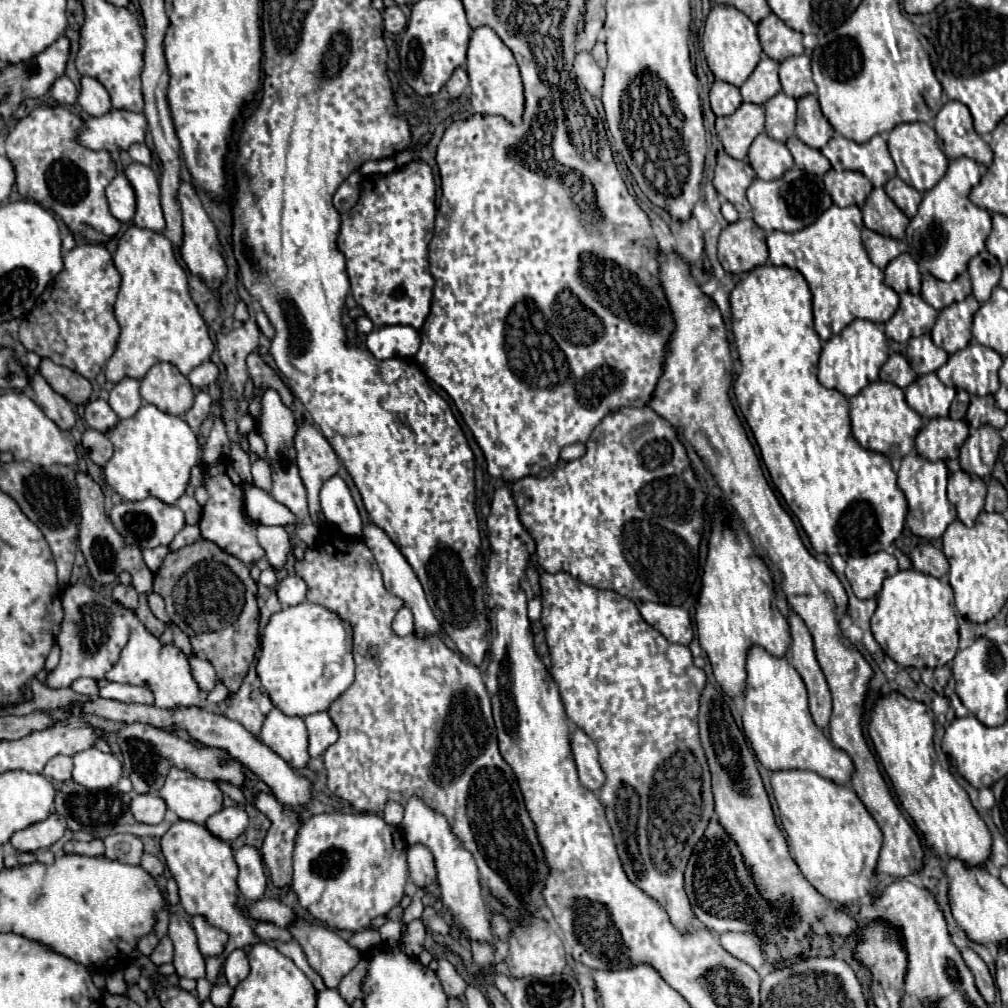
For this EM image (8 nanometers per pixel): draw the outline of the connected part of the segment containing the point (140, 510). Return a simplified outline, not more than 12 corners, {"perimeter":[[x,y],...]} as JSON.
{"perimeter":[[154,496],[116,504],[110,518],[128,546],[168,546],[184,512]]}

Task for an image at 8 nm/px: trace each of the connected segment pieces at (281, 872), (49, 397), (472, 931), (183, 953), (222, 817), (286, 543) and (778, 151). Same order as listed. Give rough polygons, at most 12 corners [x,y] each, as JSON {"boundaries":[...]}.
{"boundaries":[[[256,792],[254,804],[272,826],[262,860],[276,888],[290,882],[298,812],[282,812],[274,796]],[[36,374],[34,402],[60,430],[76,424],[72,404]],[[412,796],[408,844],[434,852],[440,896],[470,940],[494,940],[474,856]],[[170,912],[176,974],[204,978],[204,956],[190,922]],[[238,806],[210,816],[212,836],[232,842],[246,830],[248,814]],[[258,526],[258,544],[274,570],[288,562],[292,542],[282,526]],[[760,134],[748,152],[762,180],[794,168],[786,144]]]}

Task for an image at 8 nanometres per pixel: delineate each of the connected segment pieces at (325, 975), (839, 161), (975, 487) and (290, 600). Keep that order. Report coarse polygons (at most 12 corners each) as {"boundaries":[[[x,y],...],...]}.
{"boundaries":[[[298,918],[290,934],[326,988],[360,960],[324,926]],[[836,134],[822,148],[834,170],[862,172],[876,188],[896,176],[882,136]],[[968,472],[948,478],[948,500],[968,528],[984,508],[986,484]],[[286,576],[276,586],[284,606],[306,600],[306,584],[300,576]]]}

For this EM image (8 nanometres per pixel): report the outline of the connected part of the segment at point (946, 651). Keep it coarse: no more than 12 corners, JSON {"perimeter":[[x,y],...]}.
{"perimeter":[[912,568],[884,580],[872,634],[904,668],[958,650],[950,584]]}

